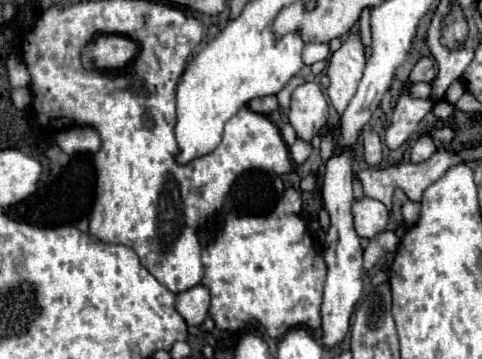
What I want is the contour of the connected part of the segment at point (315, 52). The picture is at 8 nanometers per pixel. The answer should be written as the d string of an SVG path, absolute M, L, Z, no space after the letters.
M307 43L303 51L303 63L313 65L315 61L325 61L329 55L329 45L327 43Z

